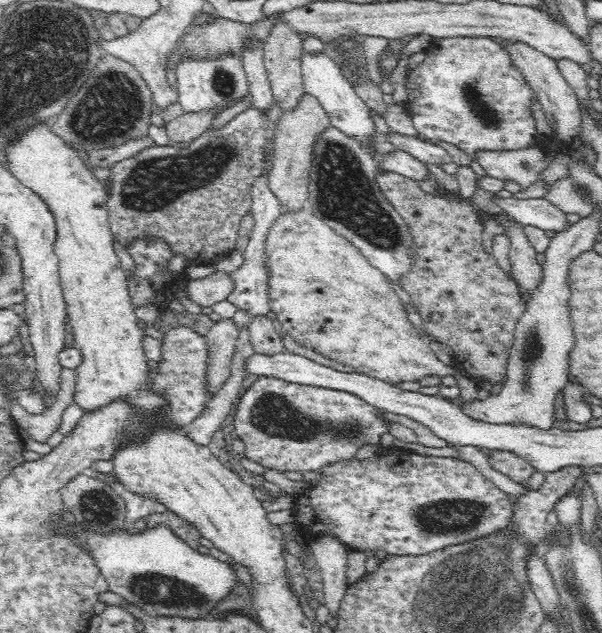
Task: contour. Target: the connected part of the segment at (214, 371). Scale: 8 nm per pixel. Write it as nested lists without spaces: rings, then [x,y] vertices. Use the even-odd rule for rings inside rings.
[[[221,319],[212,321],[209,330],[200,334],[207,347],[207,362],[204,363],[202,374],[205,394],[214,395],[230,378],[235,339],[239,331],[230,319]]]

